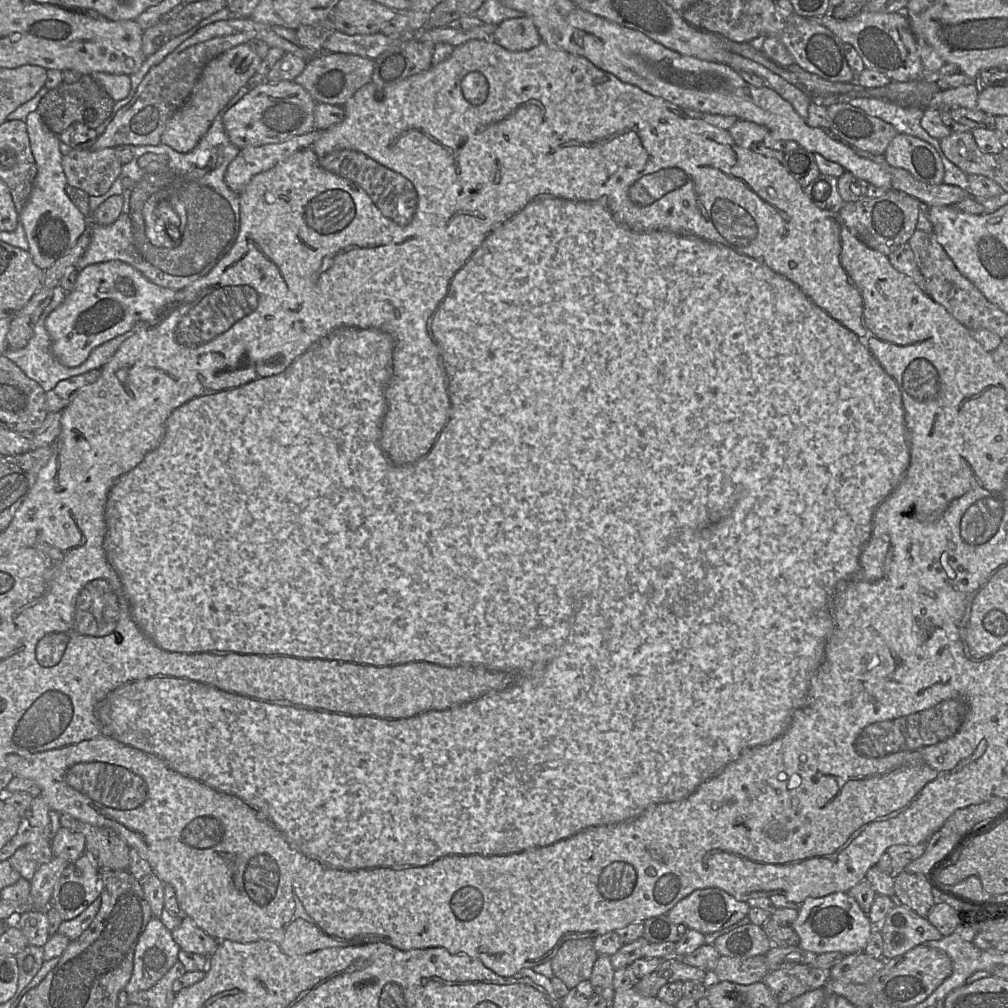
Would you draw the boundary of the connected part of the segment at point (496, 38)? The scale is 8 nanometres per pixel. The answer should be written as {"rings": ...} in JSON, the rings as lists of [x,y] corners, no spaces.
{"rings":[[[527,16],[502,21],[490,39],[512,52],[527,51],[541,43],[534,22]]]}

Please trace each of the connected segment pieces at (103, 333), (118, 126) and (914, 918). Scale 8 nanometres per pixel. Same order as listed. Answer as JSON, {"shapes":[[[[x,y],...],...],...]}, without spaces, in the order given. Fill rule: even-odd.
{"shapes":[[[[118,260],[91,264],[78,272],[74,289],[45,320],[53,356],[66,367],[77,367],[103,343],[134,326],[153,323],[174,300],[174,289],[160,287],[132,266]]],[[[250,17],[232,18],[206,25],[168,54],[161,63],[150,68],[133,98],[117,111],[90,149],[116,148],[121,145],[159,145],[167,121],[188,100],[207,63],[225,51],[240,44],[247,44],[253,39],[262,40],[268,46],[294,54],[306,62],[317,55],[300,44],[295,30],[255,22]]],[[[895,904],[877,928],[883,937],[885,960],[901,956],[917,945],[944,937],[927,918],[902,904]]]]}

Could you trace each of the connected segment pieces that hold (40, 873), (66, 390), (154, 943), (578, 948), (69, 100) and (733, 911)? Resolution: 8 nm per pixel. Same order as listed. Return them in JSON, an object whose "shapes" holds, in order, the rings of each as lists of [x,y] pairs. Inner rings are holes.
{"shapes":[[[[53,857],[48,863],[38,865],[30,880],[30,896],[34,910],[46,911],[50,906],[53,889],[68,866],[67,860]]],[[[95,369],[59,381],[52,390],[45,392],[47,412],[61,412],[81,389],[95,382],[99,378],[100,372],[101,369]]],[[[153,916],[137,942],[131,978],[124,991],[132,993],[154,986],[178,961],[179,951],[171,932]]],[[[592,938],[566,941],[550,961],[554,976],[569,990],[591,977],[593,966],[599,956],[593,941]]],[[[84,74],[74,83],[60,83],[50,89],[40,100],[37,112],[44,124],[55,135],[61,134],[74,123],[81,123],[90,129],[96,129],[111,114],[115,101],[88,74]]],[[[720,888],[697,889],[668,913],[674,924],[684,924],[704,935],[729,927],[748,915],[747,901],[738,901]]]]}

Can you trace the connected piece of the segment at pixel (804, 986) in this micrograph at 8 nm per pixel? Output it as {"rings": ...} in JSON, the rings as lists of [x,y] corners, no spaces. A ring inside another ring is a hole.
{"rings":[[[803,964],[769,971],[762,982],[782,1005],[808,991],[824,987],[830,978],[830,969]]]}

